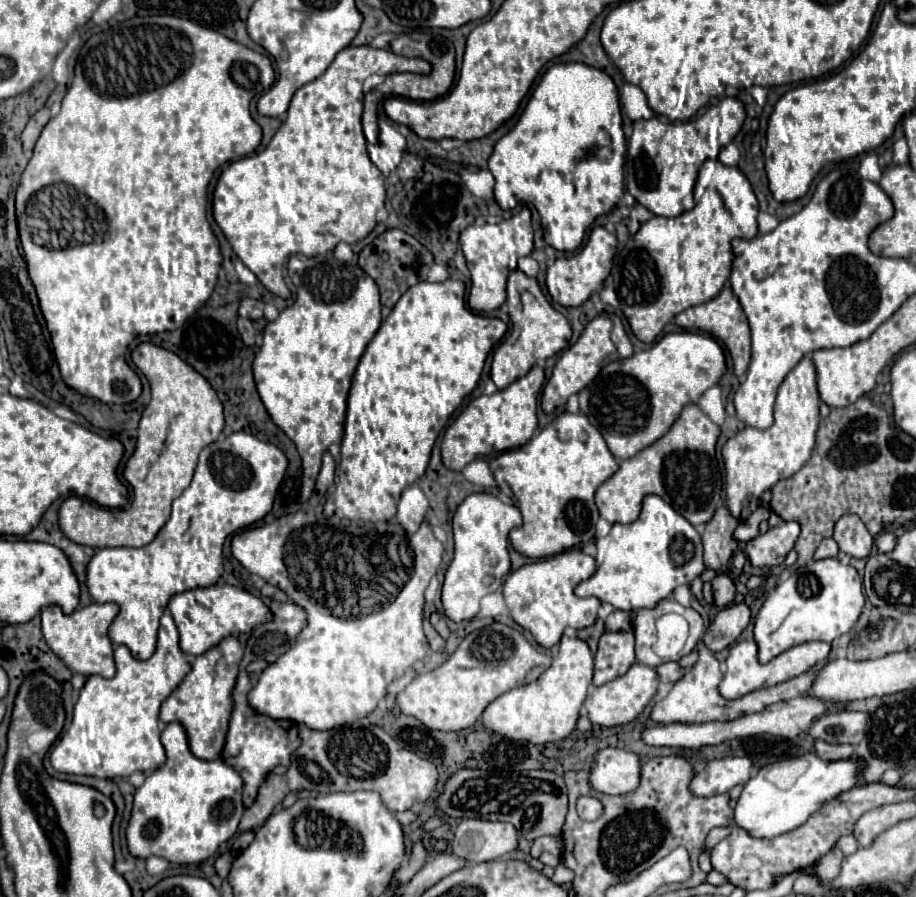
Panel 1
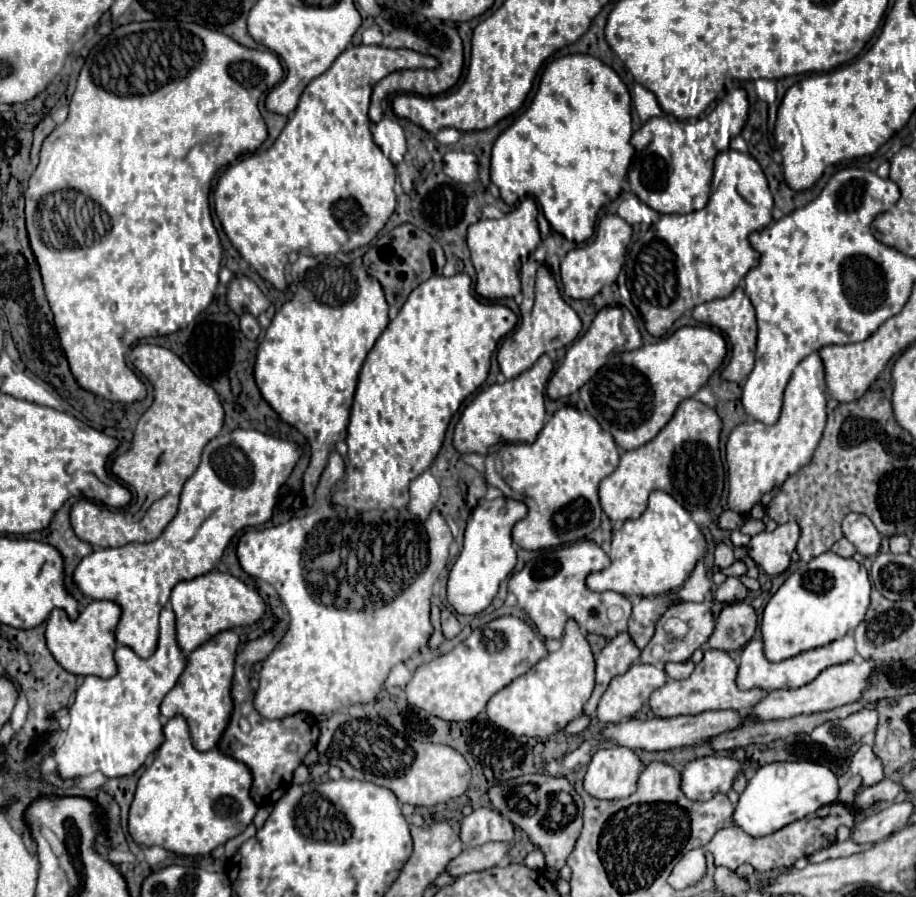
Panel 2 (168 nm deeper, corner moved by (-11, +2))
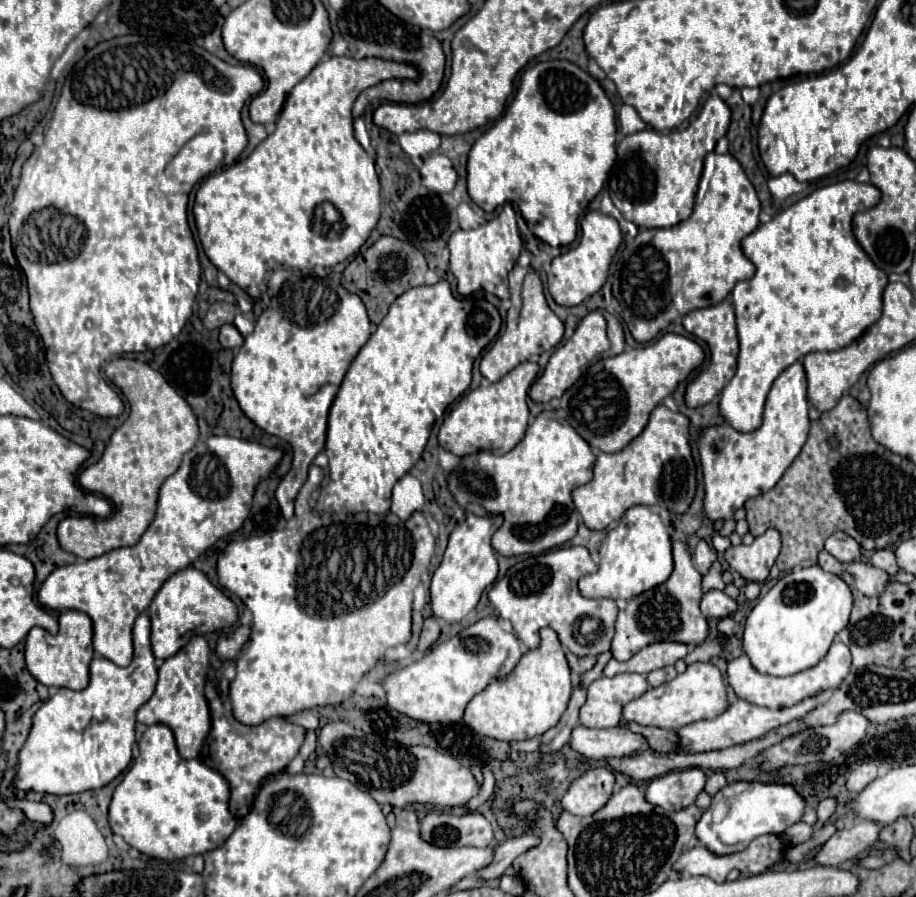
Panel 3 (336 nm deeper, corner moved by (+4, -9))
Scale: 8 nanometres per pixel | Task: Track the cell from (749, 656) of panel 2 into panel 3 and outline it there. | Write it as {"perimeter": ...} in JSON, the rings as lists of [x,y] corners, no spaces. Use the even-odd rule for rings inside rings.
{"perimeter":[[[839,639],[833,641],[829,653],[811,669],[807,671],[801,671],[797,675],[789,675],[789,677],[773,677],[773,675],[763,675],[759,673],[747,655],[741,655],[737,659],[733,659],[729,663],[729,671],[727,671],[727,677],[729,677],[729,683],[735,691],[737,697],[749,701],[749,703],[755,703],[755,705],[761,705],[761,707],[769,707],[769,709],[781,709],[781,707],[791,707],[791,705],[797,705],[801,703],[803,699],[809,699],[809,697],[815,697],[823,691],[833,691],[837,689],[845,677],[849,675],[849,669],[851,669],[851,655],[849,655],[849,647],[845,647],[845,643],[841,643]]]}

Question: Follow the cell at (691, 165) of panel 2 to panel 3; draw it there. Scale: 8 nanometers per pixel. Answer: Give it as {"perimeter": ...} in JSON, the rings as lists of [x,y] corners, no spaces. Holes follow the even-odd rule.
{"perimeter":[[[709,97],[697,119],[693,119],[685,129],[659,133],[645,129],[625,137],[617,145],[617,161],[611,169],[609,195],[613,205],[621,211],[625,221],[647,229],[669,229],[685,221],[695,203],[695,193],[699,177],[703,171],[703,159],[729,129],[731,111],[723,99]]]}

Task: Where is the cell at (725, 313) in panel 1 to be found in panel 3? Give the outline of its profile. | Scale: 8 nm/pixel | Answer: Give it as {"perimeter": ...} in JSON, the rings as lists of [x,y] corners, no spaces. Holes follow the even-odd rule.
{"perimeter":[[[721,301],[719,305],[705,307],[705,309],[695,309],[683,317],[683,327],[695,335],[697,339],[705,341],[711,353],[711,361],[707,369],[703,369],[685,389],[685,405],[687,407],[703,407],[711,403],[723,387],[731,381],[737,369],[737,353],[739,353],[739,341],[737,341],[737,329],[735,329],[735,313],[733,305],[729,301]]]}

